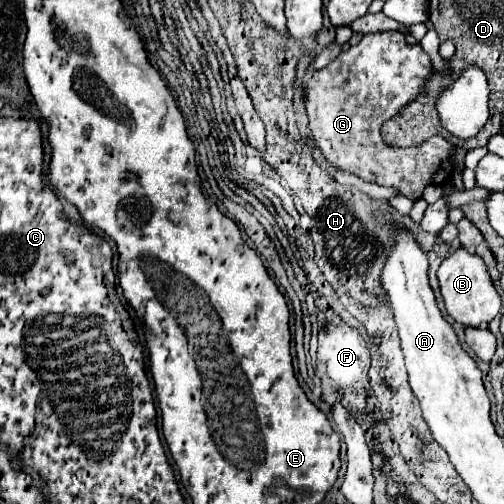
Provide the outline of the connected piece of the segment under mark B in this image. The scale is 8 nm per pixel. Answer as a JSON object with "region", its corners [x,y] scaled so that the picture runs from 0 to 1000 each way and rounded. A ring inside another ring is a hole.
{"region":[[[909,494],[877,518],[869,534],[869,558],[873,558],[873,581],[881,589],[885,621],[921,649],[964,645],[992,617],[992,585],[980,573],[980,562],[964,538],[960,518],[948,506],[933,506],[925,494]]]}

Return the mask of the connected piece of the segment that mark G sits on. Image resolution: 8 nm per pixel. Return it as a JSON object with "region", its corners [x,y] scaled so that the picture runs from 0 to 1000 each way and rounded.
{"region":[[[790,62],[722,69],[710,89],[683,97],[655,129],[647,129],[635,141],[623,141],[607,165],[607,177],[615,181],[615,185],[607,185],[607,220],[611,220],[615,252],[627,252],[627,280],[631,280],[631,292],[643,296],[647,315],[659,319],[663,331],[694,339],[722,359],[778,371],[817,399],[837,391],[837,379],[845,367],[885,363],[901,335],[897,331],[901,288],[889,284],[881,272],[857,272],[857,276],[841,280],[837,288],[810,292],[810,296],[790,296],[790,292],[766,288],[754,272],[758,244],[778,236],[782,228],[790,228],[794,212],[806,212],[810,204],[817,204],[817,196],[829,196],[829,188],[841,185],[845,165],[857,153],[857,145],[861,145],[857,121],[837,101],[837,93],[810,89],[802,69]]]}

